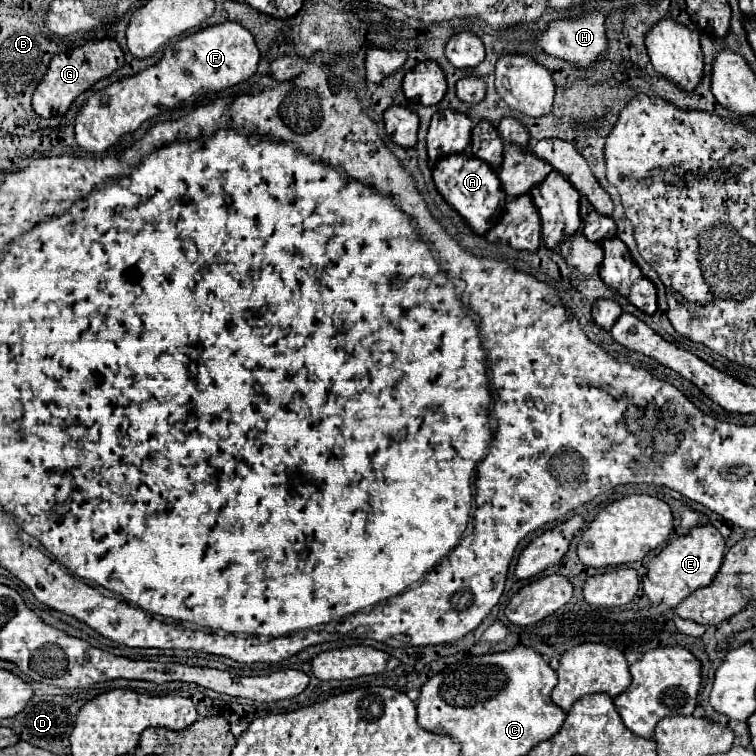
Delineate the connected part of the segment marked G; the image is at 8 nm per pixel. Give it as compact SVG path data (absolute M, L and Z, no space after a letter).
M111 39L87 41L81 47L67 49L67 51L61 51L59 55L53 55L45 77L39 81L39 87L33 91L33 101L31 101L33 111L41 117L63 115L69 109L69 105L75 101L77 95L81 95L93 83L111 75L119 67L123 67L123 51Z

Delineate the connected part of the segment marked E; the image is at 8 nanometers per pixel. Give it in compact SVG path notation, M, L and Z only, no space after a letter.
M711 523L697 525L687 535L671 539L669 545L647 565L647 573L643 577L645 595L651 599L651 603L665 603L669 607L677 607L695 589L707 587L713 581L715 573L723 563L725 549L727 547L723 535Z

